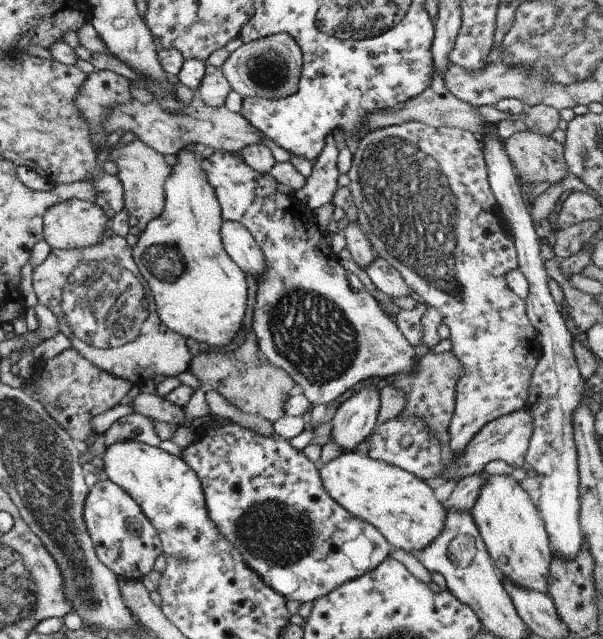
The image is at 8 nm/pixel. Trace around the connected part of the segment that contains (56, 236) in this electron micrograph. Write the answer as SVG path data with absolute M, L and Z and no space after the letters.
M72 198L46 209L42 218L42 239L50 249L85 248L100 241L109 221L93 203Z

